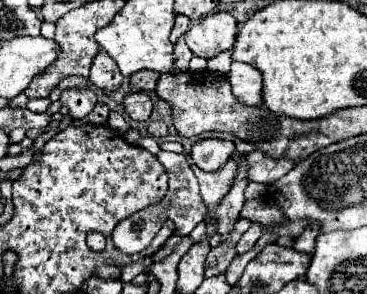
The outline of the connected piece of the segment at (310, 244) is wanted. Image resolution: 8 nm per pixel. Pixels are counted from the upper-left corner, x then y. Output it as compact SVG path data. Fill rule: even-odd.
M310 224L312 228L306 228L306 232L302 232L302 236L298 236L292 244L294 250L298 252L304 252L304 254L310 254L314 252L314 240L318 236L318 228L314 228L314 224Z

